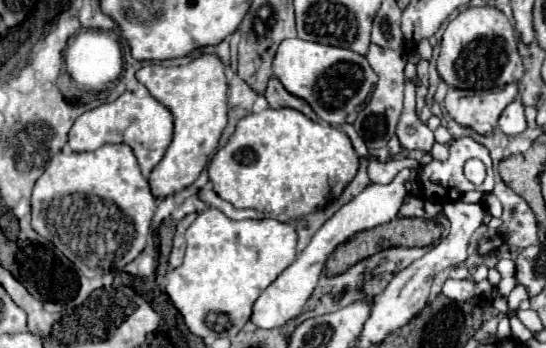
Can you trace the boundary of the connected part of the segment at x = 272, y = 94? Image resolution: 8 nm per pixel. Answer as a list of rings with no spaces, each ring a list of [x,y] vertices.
[[[270,78],[264,96],[266,96],[270,108],[294,108],[294,110],[302,112],[304,116],[308,116],[308,118],[312,118],[312,120],[318,120],[316,114],[312,112],[312,108],[308,106],[308,102],[302,100],[302,98],[292,96],[292,94],[280,84],[278,78]]]

